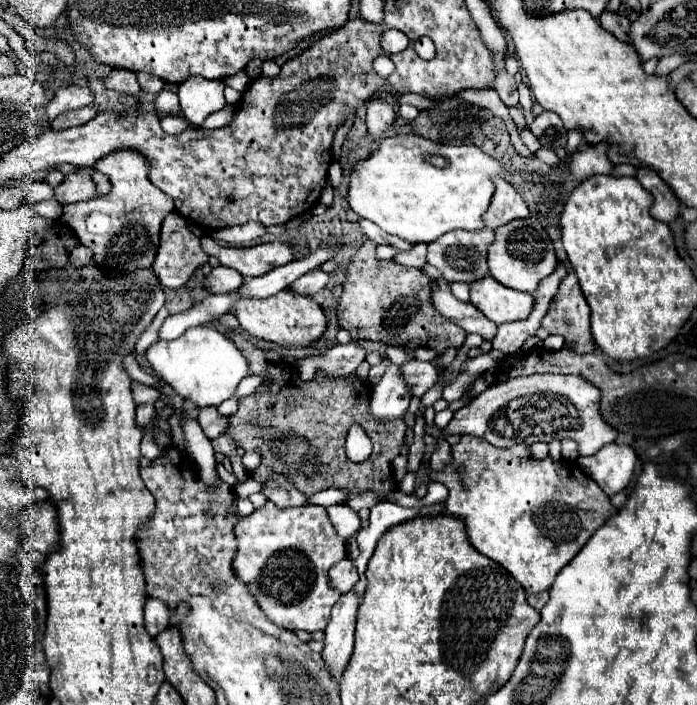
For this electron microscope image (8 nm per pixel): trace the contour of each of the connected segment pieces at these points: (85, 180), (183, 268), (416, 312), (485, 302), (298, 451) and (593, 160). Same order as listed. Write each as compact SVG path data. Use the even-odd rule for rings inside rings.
M80 168L72 174L66 174L64 182L54 190L56 200L60 204L72 204L72 202L86 200L88 188L90 188L90 198L96 198L96 186L92 182L92 174L94 174L94 168Z
M170 212L164 218L162 234L160 234L160 248L158 248L154 266L152 266L152 270L158 276L160 284L176 290L176 288L180 288L180 286L184 286L188 282L188 278L192 276L192 272L198 266L202 266L206 262L208 262L208 256L204 254L204 250L200 246L200 238L190 232L186 218L182 218L178 212Z
M366 240L352 256L344 290L336 304L338 326L348 330L352 340L372 340L384 344L416 342L418 346L444 352L454 346L460 348L466 340L466 332L440 316L430 300L432 278L418 268L406 268L392 260L380 260L376 256L376 242Z
M486 276L470 284L470 304L492 322L504 324L528 318L534 298L526 292L514 292L496 282L492 276Z
M240 334L228 336L250 360L250 372L262 374L264 384L270 386L266 394L252 394L240 400L238 412L230 416L232 424L226 430L234 438L236 446L262 452L262 464L252 472L254 480L264 482L272 472L282 472L306 496L328 490L330 486L338 486L338 490L346 490L348 494L364 494L370 490L378 496L378 500L384 500L398 490L390 462L400 454L406 424L402 418L398 418L398 422L386 422L386 426L378 426L378 422L370 418L370 384L362 382L356 374L330 378L322 374L312 382L302 382L296 368L270 366L264 360L264 354ZM360 406L362 428L370 434L374 452L366 462L356 464L348 460L344 444L348 428L354 422L360 422Z
M584 146L584 150L576 152L570 160L570 174L576 180L588 178L592 174L610 174L612 162L606 156L606 146Z

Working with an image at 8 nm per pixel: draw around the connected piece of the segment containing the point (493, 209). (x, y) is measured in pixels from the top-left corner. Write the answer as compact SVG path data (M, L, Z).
M494 178L494 196L490 202L490 208L486 210L484 228L496 230L498 226L514 220L514 218L528 218L530 210L528 204L520 198L520 194L514 190L514 186L502 178Z

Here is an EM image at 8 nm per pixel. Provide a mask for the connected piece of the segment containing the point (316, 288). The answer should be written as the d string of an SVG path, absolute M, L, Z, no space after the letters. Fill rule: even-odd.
M310 270L308 274L300 276L288 290L296 292L296 294L306 294L306 296L314 296L316 292L320 292L322 288L326 288L326 284L330 282L330 274L324 270Z

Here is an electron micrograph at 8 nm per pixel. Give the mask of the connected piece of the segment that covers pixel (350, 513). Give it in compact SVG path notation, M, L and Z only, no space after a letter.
M344 504L328 506L328 508L326 508L326 512L328 512L330 522L336 526L338 534L340 534L344 540L348 540L348 538L350 538L350 536L360 528L358 514L356 514L352 508L344 506Z

